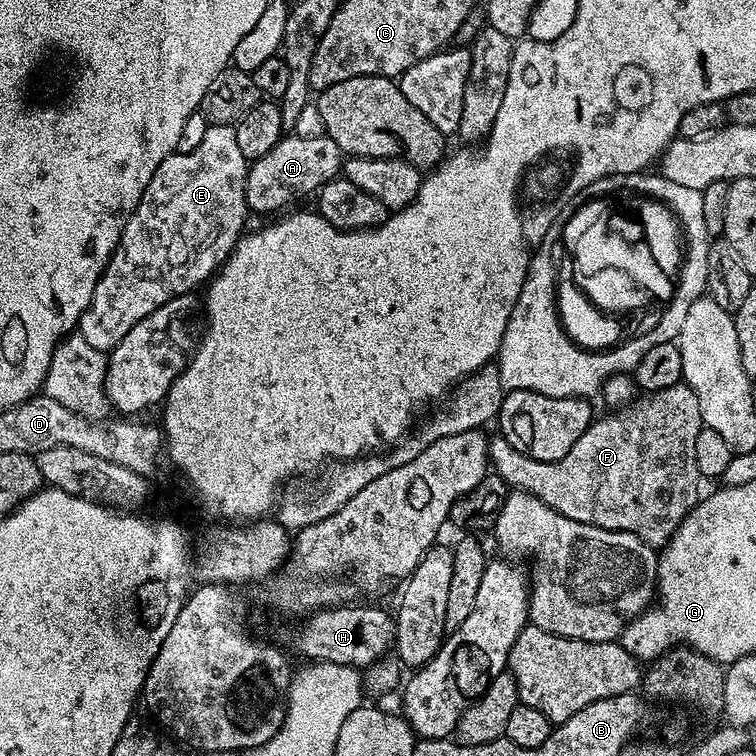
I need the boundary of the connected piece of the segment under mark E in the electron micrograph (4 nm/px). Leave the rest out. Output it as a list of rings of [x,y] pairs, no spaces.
[[[209,123],[206,134],[196,149],[190,150],[190,154],[182,154],[175,151],[172,155],[167,156],[162,162],[162,166],[158,166],[158,170],[154,170],[154,178],[150,178],[150,186],[146,186],[146,190],[142,194],[136,211],[128,216],[124,233],[120,239],[120,245],[116,247],[116,252],[110,258],[106,270],[98,278],[98,286],[94,286],[94,298],[90,298],[90,306],[85,310],[80,319],[78,334],[82,338],[86,338],[86,342],[90,342],[90,346],[94,346],[105,354],[111,352],[114,346],[118,346],[118,342],[122,342],[122,338],[126,338],[126,334],[130,334],[130,330],[134,330],[134,326],[138,326],[138,322],[142,322],[142,318],[154,314],[163,304],[168,304],[171,300],[184,298],[187,292],[194,291],[200,283],[201,287],[205,282],[212,279],[220,265],[228,259],[228,256],[234,250],[234,246],[239,242],[240,237],[245,235],[246,232],[244,219],[250,216],[250,209],[246,198],[249,165],[250,161],[244,157],[241,148],[238,147],[238,134],[235,127],[230,124]]]

